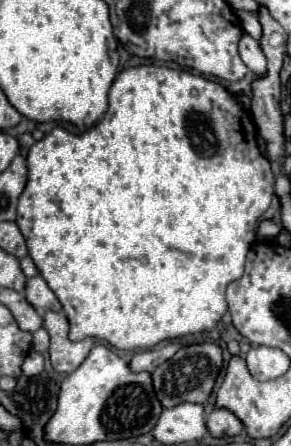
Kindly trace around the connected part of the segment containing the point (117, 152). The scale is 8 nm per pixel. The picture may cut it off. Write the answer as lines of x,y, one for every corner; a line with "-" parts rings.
141,64
119,72
109,90
109,110
105,116
93,128
81,134
73,134
61,126
55,126
47,136
31,146
27,154
27,168
29,176
27,186
19,198
17,226
27,240
29,254
39,268
39,274
47,280
49,288
63,304
63,312
71,324
69,338
75,342
83,338
99,338
119,350
153,348
163,340
207,332
217,326
221,316
227,312
225,288
229,282
243,276
245,256
255,244
255,228
273,200
275,184
271,164
259,150
257,128
253,124
251,112
243,108
239,94
233,94
219,82
207,80
187,70
155,64

